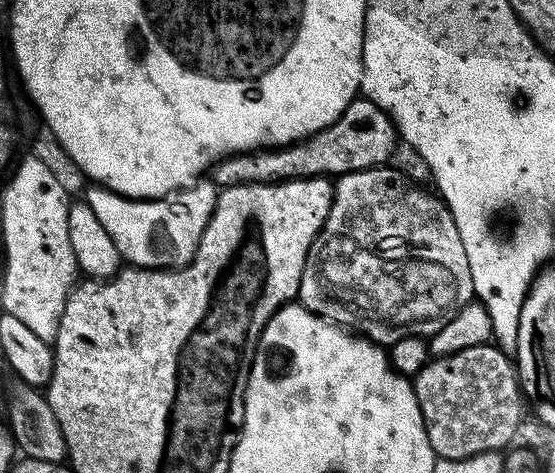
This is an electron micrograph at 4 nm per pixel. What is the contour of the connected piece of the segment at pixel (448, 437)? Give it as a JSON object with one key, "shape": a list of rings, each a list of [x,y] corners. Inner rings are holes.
{"shape":[[[497,345],[469,347],[427,362],[412,382],[435,456],[476,457],[476,453],[502,451],[515,442],[514,434],[522,423],[524,396],[511,358]]]}

